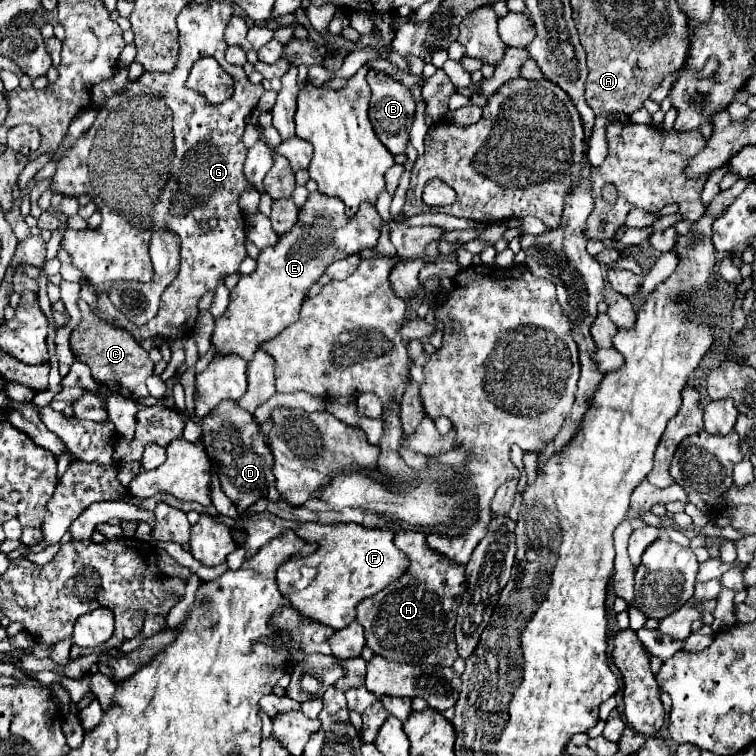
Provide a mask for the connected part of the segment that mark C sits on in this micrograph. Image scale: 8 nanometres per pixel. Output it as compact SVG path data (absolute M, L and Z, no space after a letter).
M78 301L78 307L82 311L82 323L72 331L70 337L72 351L92 369L94 379L106 381L106 385L110 385L110 389L114 389L116 393L128 399L146 397L148 395L146 379L154 373L154 363L150 361L148 351L142 349L140 343L134 341L134 337L130 337L128 331L114 327L104 319L98 319L88 303Z

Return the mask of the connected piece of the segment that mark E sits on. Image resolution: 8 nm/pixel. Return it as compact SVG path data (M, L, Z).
M310 193L308 201L300 209L298 223L292 231L284 233L274 247L260 251L258 267L250 275L240 275L238 285L230 291L230 305L222 317L216 319L212 333L212 347L216 355L236 353L250 361L256 349L282 333L288 325L298 319L300 305L326 265L336 259L344 259L362 249L372 249L378 243L382 229L380 215L374 205L362 203L362 209L352 219L344 215L344 203L336 197L322 193Z

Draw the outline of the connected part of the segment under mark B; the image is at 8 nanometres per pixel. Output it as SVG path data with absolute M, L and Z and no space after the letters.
M370 69L367 74L367 82L372 89L372 103L370 103L370 121L374 125L376 137L386 145L386 149L392 155L404 155L408 143L410 143L410 129L416 115L416 99L408 87L404 87L400 81L392 79L390 75L382 71Z

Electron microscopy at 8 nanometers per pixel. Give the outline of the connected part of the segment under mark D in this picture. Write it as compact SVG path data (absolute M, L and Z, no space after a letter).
M222 401L202 419L202 431L204 445L210 455L212 467L218 473L222 491L234 503L236 511L242 515L250 505L266 497L268 487L276 483L276 477L272 473L274 455L260 433L260 423L236 401Z

